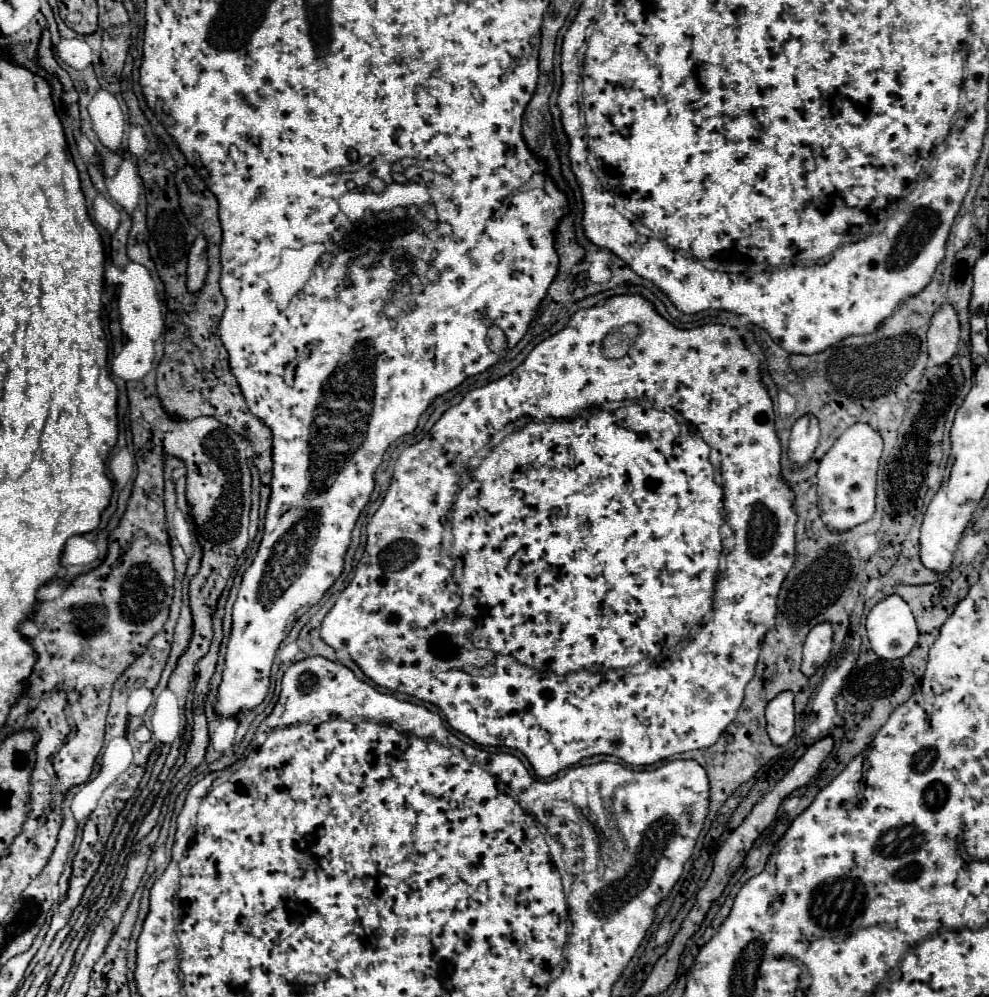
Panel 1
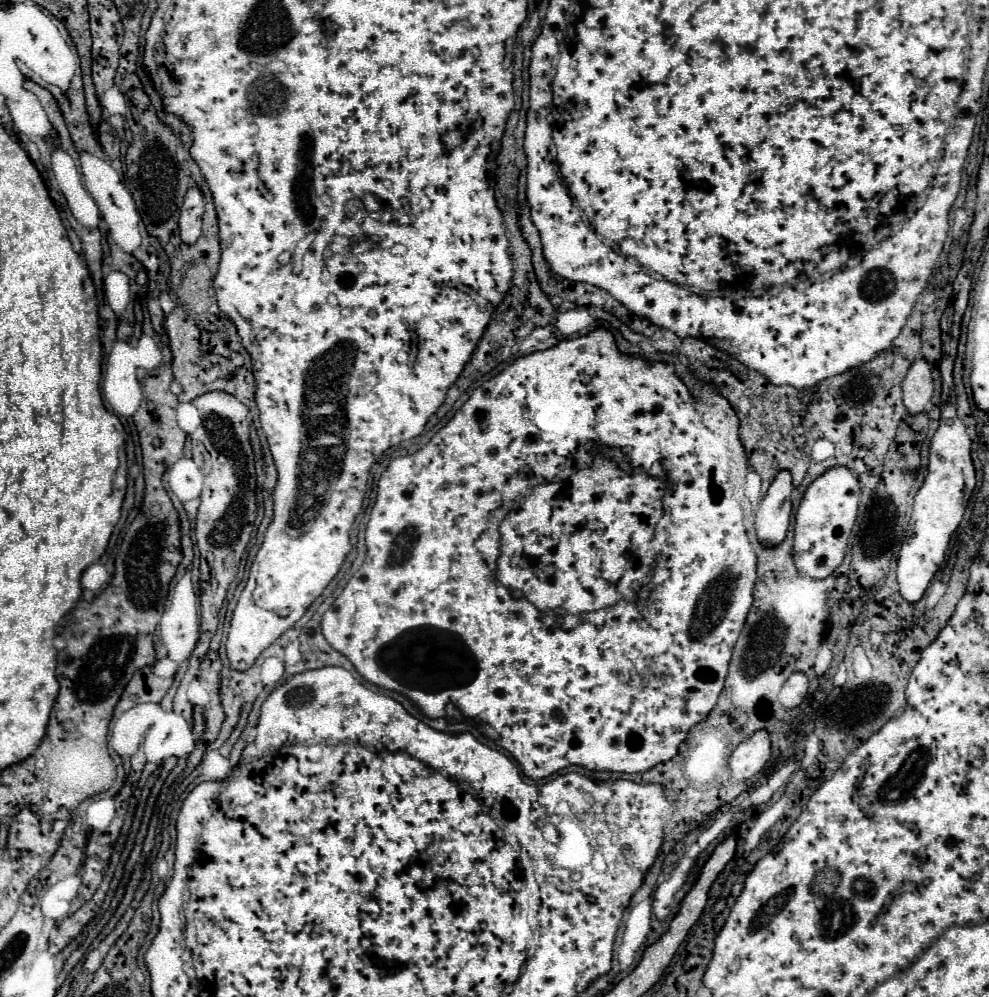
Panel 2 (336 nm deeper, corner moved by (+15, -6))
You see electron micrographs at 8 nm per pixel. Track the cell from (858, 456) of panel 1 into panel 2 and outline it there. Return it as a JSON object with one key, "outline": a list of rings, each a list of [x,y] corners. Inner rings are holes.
{"outline":[[[844,466],[830,468],[822,476],[818,476],[802,498],[802,504],[796,512],[794,526],[794,564],[798,572],[822,580],[828,578],[844,560],[848,536],[856,522],[860,502],[860,482],[856,474]]]}

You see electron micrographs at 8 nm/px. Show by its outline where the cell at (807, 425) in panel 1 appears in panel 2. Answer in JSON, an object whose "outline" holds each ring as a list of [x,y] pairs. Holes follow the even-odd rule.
{"outline":[[[782,470],[768,488],[764,500],[758,504],[756,512],[756,536],[766,548],[780,544],[788,532],[792,514],[792,476]]]}

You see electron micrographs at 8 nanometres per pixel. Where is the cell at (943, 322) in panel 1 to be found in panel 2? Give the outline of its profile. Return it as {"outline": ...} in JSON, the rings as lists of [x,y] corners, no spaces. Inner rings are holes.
{"outline":[[[924,358],[916,360],[906,378],[904,378],[904,384],[902,384],[902,402],[906,406],[906,410],[916,416],[920,412],[924,412],[924,406],[930,402],[932,398],[932,372],[930,372],[930,366]]]}

